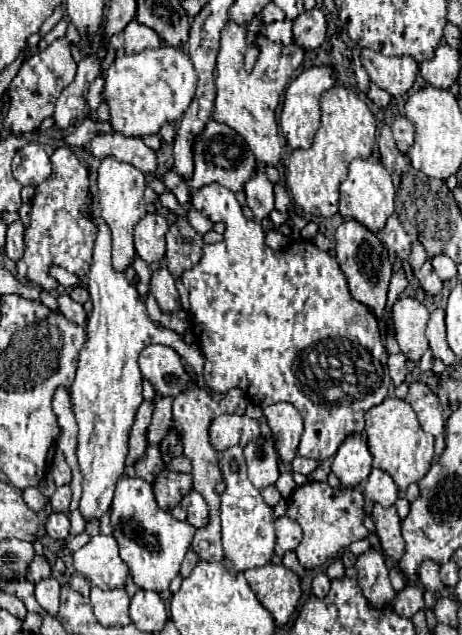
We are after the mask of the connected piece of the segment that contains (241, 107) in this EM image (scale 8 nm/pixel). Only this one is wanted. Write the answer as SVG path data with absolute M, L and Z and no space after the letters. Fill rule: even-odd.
M228 22L220 36L220 52L218 52L218 66L216 66L216 104L212 118L216 122L228 124L236 130L246 144L250 146L252 154L258 162L264 164L278 164L280 162L280 142L278 142L278 126L276 126L276 106L280 102L280 92L284 92L292 72L300 66L304 58L304 50L296 44L276 44L262 32L250 36L244 26L236 22ZM254 44L260 50L260 56L252 68L252 72L244 70L244 54L248 46Z

